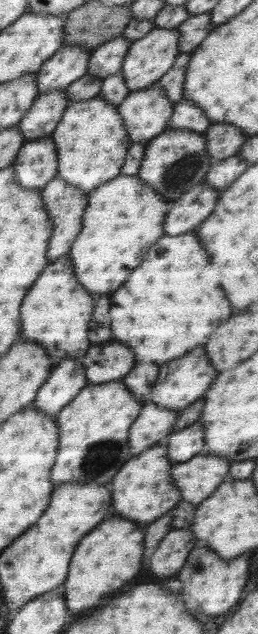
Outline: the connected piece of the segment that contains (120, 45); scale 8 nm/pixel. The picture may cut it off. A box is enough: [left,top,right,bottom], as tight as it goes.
[86,35,130,80]

